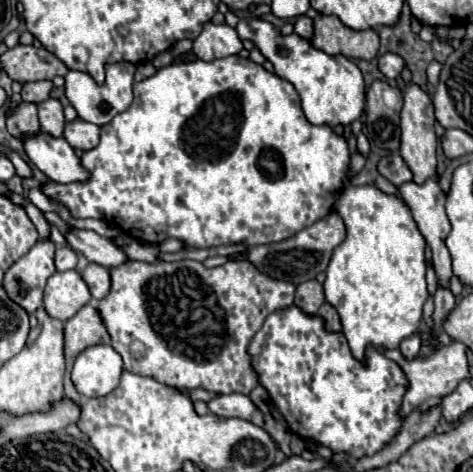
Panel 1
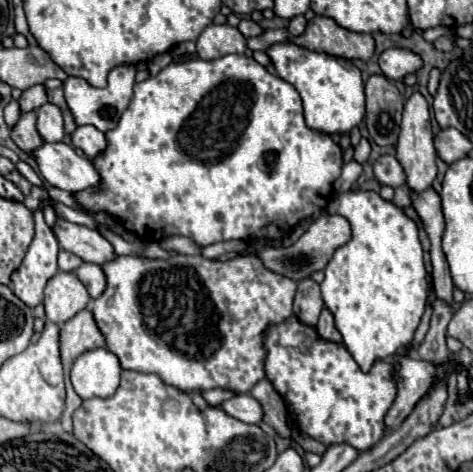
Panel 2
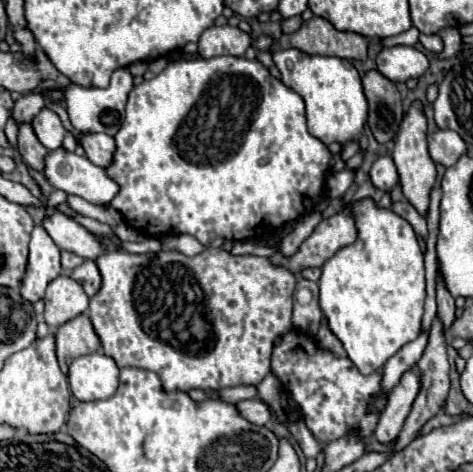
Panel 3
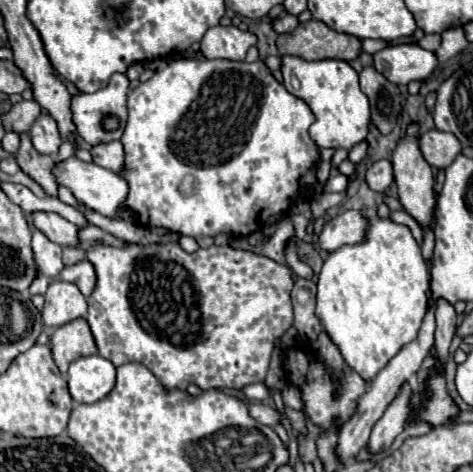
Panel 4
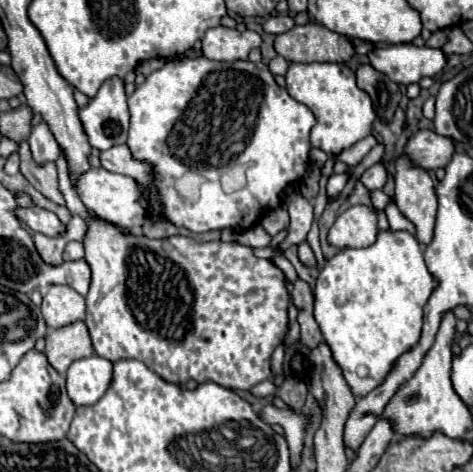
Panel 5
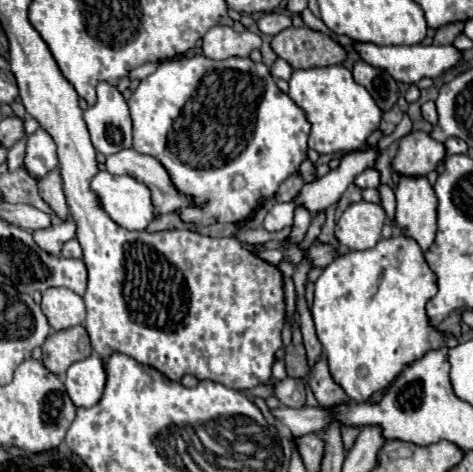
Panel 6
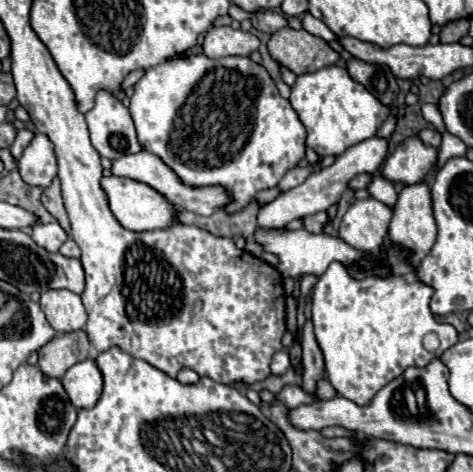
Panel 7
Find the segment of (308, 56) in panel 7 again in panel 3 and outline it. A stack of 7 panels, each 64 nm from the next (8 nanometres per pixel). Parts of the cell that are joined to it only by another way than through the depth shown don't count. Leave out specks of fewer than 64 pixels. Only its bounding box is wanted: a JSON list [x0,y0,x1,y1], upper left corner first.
[278,18,368,60]

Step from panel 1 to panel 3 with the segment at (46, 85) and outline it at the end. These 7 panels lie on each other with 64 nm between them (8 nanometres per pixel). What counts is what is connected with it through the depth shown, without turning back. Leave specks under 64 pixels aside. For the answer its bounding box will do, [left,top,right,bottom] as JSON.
[12,92,44,126]

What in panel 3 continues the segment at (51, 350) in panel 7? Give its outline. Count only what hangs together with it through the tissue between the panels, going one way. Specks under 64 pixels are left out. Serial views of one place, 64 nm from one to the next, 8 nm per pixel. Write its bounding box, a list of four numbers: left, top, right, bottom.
[56,314,100,372]

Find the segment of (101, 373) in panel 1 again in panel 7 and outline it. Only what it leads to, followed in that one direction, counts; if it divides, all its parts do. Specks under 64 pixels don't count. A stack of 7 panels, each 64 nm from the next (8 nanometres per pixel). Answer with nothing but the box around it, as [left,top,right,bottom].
[62,360,102,410]

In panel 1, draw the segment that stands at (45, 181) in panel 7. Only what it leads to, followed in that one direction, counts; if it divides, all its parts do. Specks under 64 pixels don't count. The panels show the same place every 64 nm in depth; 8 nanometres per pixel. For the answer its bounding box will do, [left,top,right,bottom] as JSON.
[38,98,64,136]

